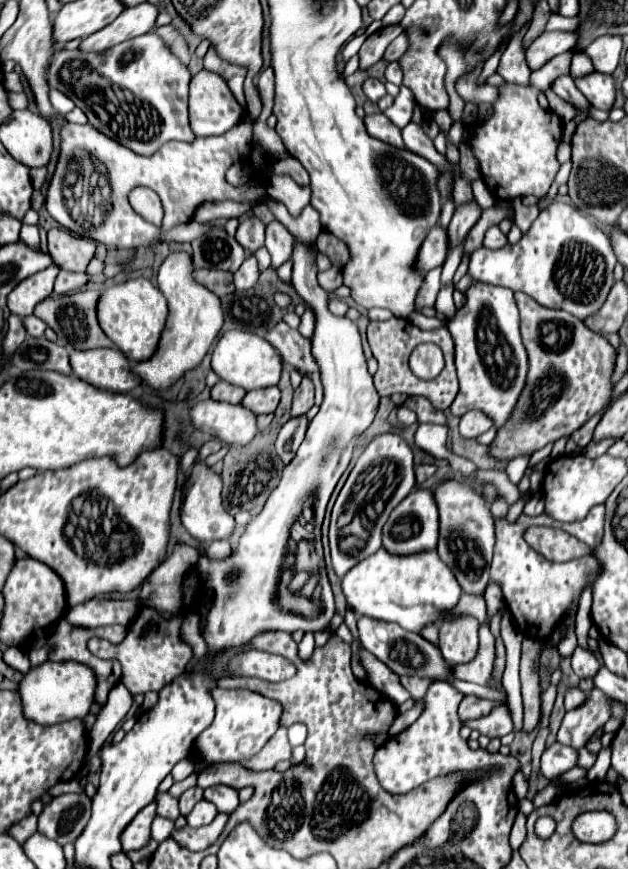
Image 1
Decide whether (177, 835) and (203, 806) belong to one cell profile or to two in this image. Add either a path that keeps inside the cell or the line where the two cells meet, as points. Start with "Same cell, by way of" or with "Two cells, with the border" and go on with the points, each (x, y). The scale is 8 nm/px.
Two cells, with the border (187, 825), (192, 826), (193, 828), (200, 828), (206, 826), (207, 824), (211, 824), (211, 822), (215, 819), (215, 816), (217, 816), (218, 813)

